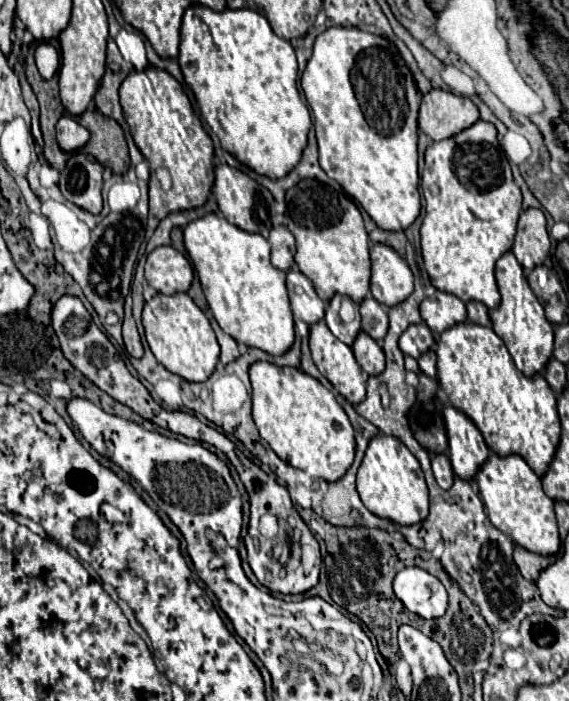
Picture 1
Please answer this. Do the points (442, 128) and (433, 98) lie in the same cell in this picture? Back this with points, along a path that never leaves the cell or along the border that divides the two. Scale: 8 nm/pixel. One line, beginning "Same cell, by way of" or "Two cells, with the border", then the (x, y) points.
Same cell, by way of (447, 112)

